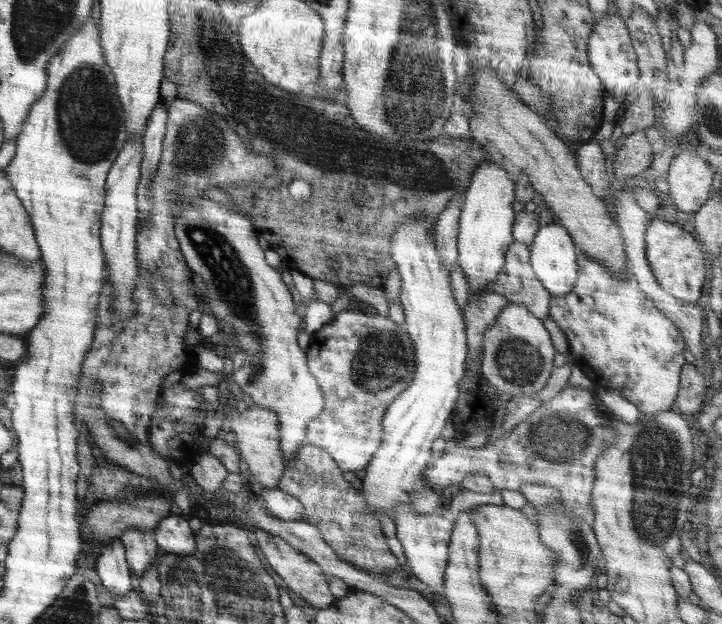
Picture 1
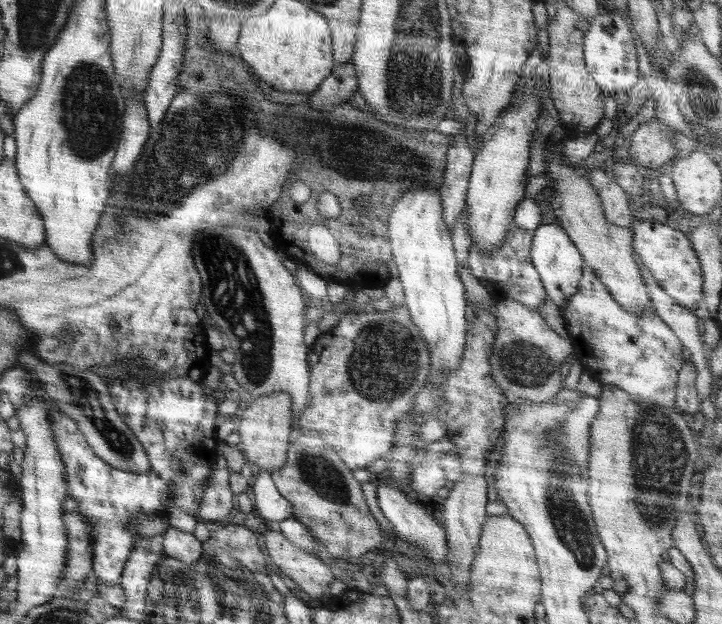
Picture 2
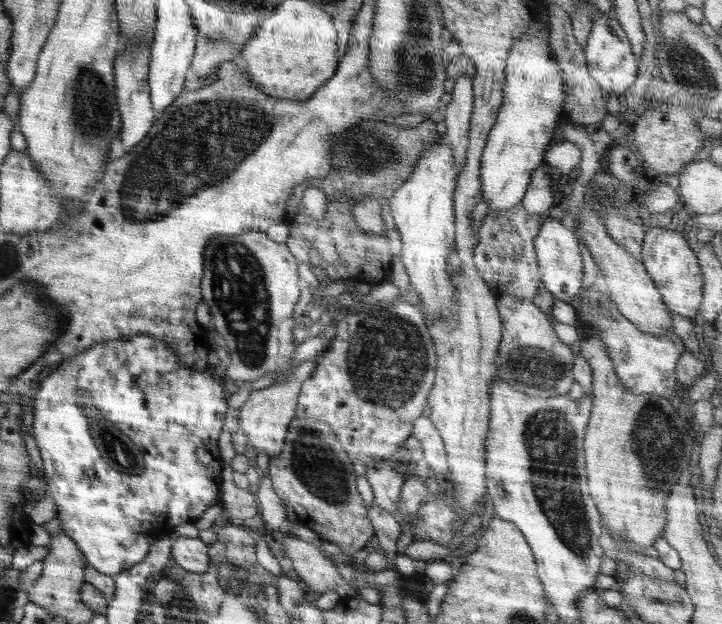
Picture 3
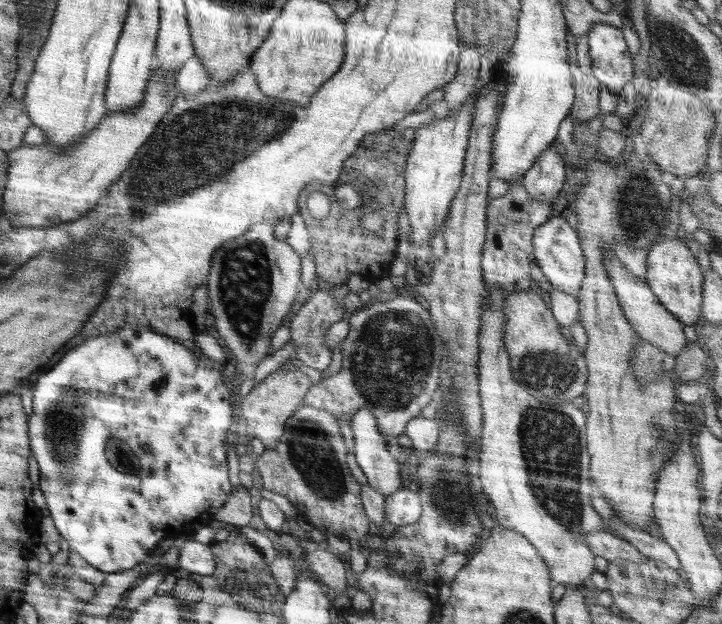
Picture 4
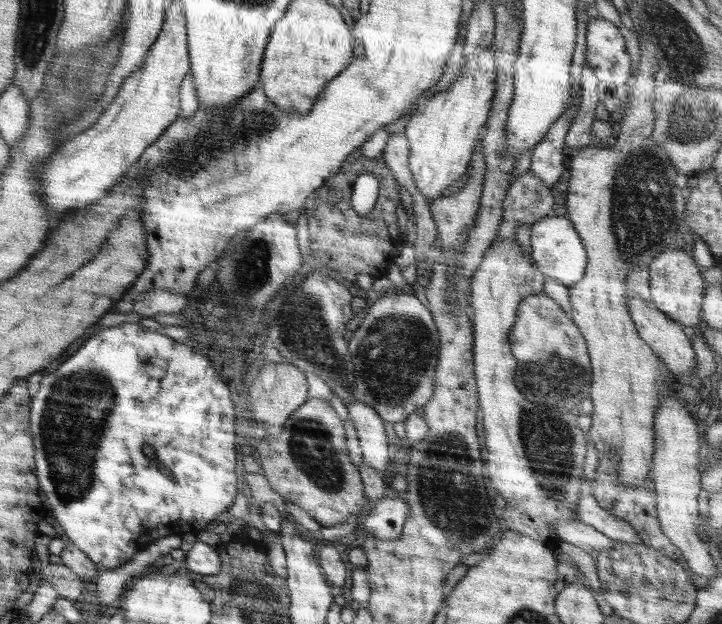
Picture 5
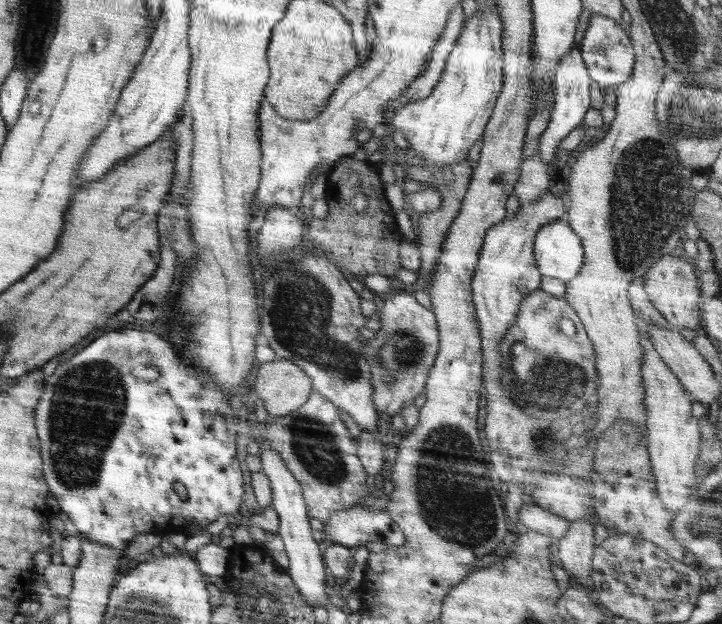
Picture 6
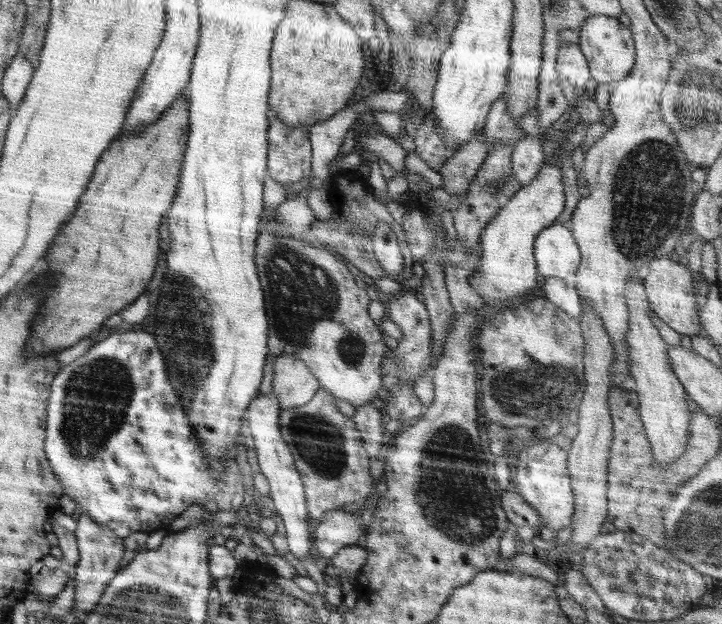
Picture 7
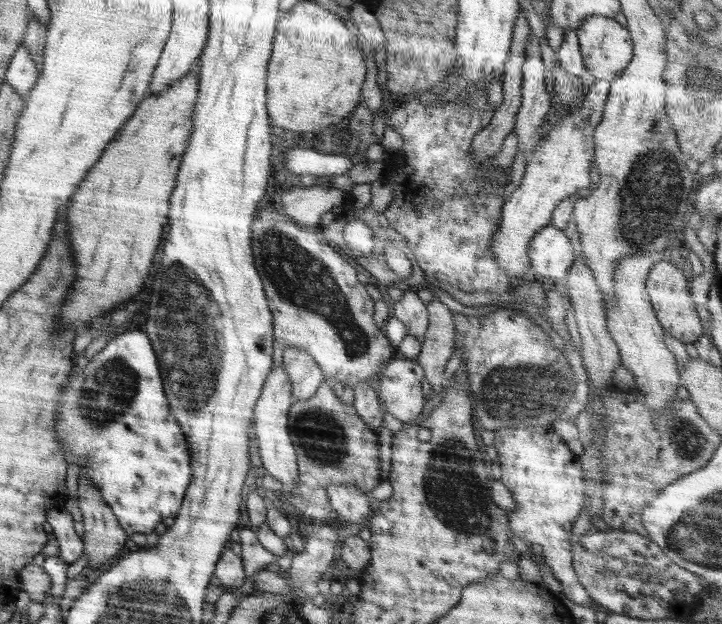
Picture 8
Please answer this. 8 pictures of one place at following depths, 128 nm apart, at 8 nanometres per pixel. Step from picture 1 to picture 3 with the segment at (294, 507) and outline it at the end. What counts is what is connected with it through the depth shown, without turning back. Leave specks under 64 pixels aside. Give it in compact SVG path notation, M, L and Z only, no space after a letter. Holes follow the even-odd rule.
M264 452L257 454L257 468L261 475L259 480L259 489L255 492L255 498L259 506L259 513L267 527L278 530L282 522L287 520L286 503L274 492L269 476L268 464L269 456Z

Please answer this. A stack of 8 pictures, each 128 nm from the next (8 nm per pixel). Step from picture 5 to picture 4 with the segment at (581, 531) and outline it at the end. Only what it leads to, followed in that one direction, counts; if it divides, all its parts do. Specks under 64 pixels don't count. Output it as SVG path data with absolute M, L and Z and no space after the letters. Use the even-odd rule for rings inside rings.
M606 530L590 532L590 534L586 536L586 545L590 547L590 551L592 551L595 556L602 556L602 558L605 558L608 562L612 560L630 560L630 562L646 562L646 560L650 560L649 557L644 556L634 548L634 546L618 538L616 535L612 535Z

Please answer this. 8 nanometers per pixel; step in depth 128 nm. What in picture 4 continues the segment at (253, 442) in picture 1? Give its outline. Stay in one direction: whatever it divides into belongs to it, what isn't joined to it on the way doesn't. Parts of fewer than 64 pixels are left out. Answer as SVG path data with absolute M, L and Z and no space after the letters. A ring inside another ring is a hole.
M299 369L277 370L268 374L261 382L254 384L250 393L243 397L241 406L241 416L248 422L249 436L259 438L266 447L276 446L284 432L285 422L303 404L304 397L311 386L310 377Z

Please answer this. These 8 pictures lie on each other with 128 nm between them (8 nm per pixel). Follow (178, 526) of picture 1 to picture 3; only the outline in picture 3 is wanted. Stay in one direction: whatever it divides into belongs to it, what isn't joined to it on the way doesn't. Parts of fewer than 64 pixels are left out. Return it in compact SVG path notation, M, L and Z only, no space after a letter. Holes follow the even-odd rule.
M180 537L172 542L172 561L184 571L204 573L208 571L210 559L208 545L199 538Z

